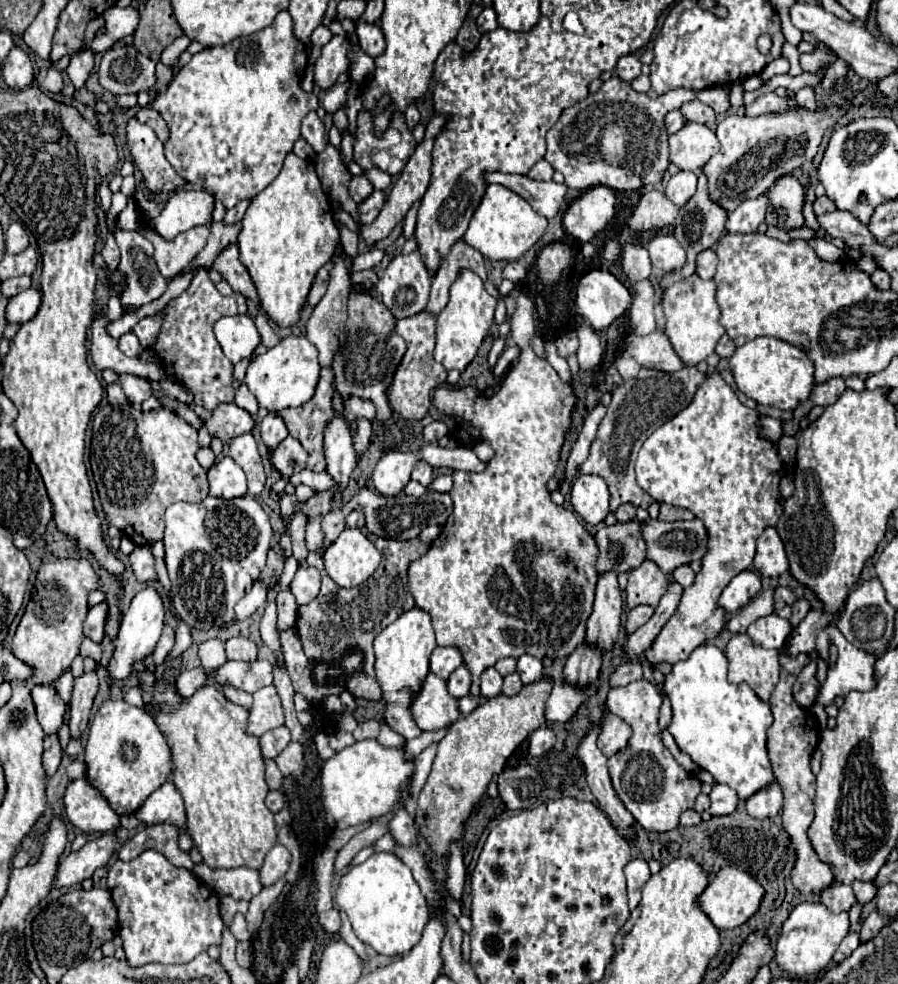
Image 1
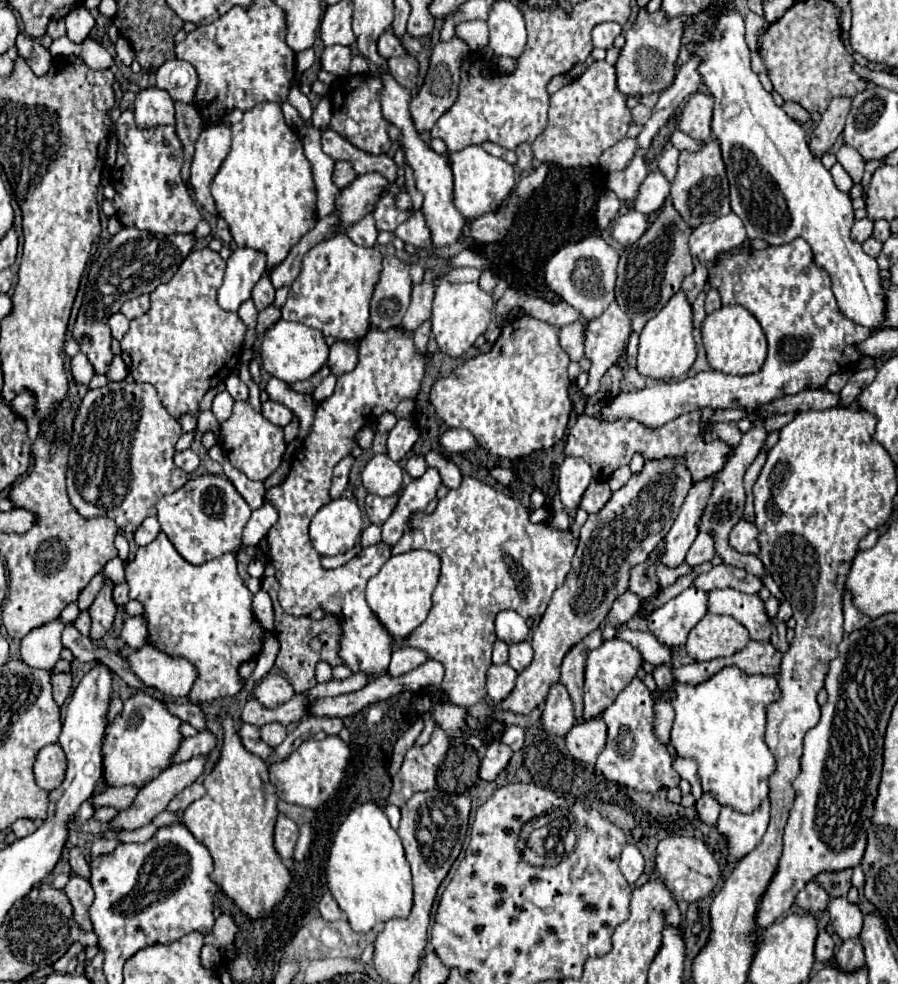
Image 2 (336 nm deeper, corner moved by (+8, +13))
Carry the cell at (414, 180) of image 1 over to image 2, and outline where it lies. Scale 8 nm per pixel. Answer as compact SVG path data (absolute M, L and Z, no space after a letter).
M454 36L452 40L448 42L438 42L432 50L432 56L430 56L430 70L426 74L426 80L418 92L416 98L412 98L410 102L410 112L412 112L412 118L414 118L414 124L420 132L426 132L430 130L436 120L454 104L456 96L458 96L458 82L460 82L460 66L462 66L462 60L464 56L470 52L468 44L464 40L460 40L458 36Z

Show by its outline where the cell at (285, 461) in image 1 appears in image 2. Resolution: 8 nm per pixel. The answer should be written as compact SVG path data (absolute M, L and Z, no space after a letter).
M268 400L268 402L262 404L262 416L266 420L270 420L272 424L282 426L282 428L292 420L292 412L284 404L274 402L274 400Z

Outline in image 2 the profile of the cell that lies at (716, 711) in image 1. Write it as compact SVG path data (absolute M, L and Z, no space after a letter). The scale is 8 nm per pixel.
M722 668L710 680L686 686L676 684L676 698L672 700L676 718L672 726L672 744L682 758L692 758L698 764L698 776L704 792L710 792L720 806L730 806L742 814L752 814L768 798L768 778L776 768L776 760L764 742L766 728L766 708L768 704L780 700L780 688L774 676L754 674L748 676L738 672L738 668Z

